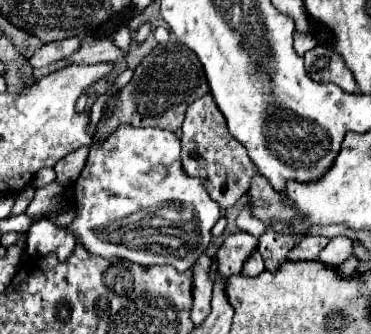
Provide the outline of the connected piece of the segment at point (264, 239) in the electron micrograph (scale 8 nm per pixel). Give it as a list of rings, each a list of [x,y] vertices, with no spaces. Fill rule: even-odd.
[[[266,231],[258,239],[258,251],[264,259],[268,271],[276,271],[278,265],[286,259],[288,251],[294,247],[296,239],[284,239],[284,235],[276,235],[276,231]]]

